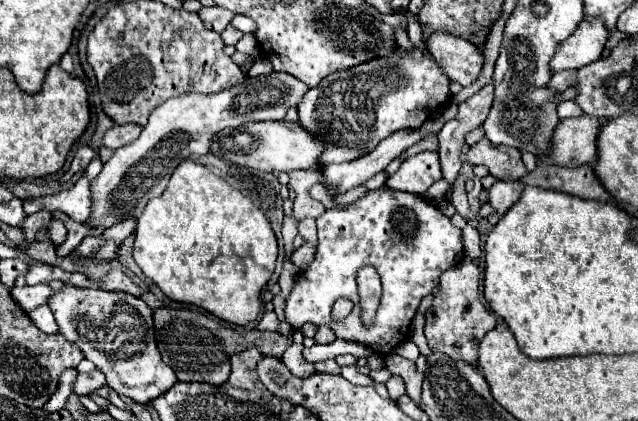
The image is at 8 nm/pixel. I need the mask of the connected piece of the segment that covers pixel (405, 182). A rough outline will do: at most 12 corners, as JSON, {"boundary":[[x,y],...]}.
{"boundary":[[420,152],[386,180],[392,190],[424,194],[442,178],[438,152]]}

